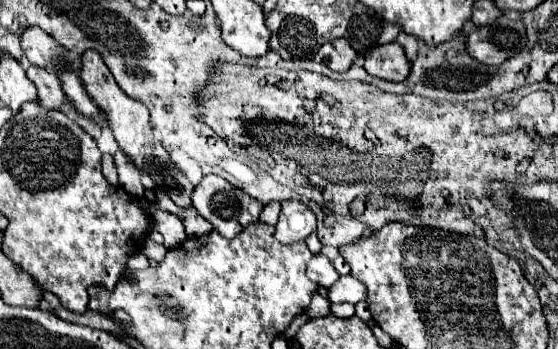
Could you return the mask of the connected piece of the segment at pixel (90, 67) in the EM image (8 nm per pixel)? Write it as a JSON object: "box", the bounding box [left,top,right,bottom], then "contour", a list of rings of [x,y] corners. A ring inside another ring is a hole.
{"box":[80,49,192,209],"contour":[[[92,49],[84,51],[82,57],[80,57],[80,63],[82,63],[80,65],[80,77],[84,81],[84,87],[86,87],[88,95],[94,99],[94,103],[104,111],[104,115],[108,119],[108,125],[114,131],[114,137],[116,137],[120,149],[134,159],[136,167],[148,171],[150,175],[156,175],[156,185],[160,185],[162,189],[166,189],[168,195],[170,195],[170,199],[178,207],[182,207],[182,209],[190,207],[192,205],[192,201],[190,201],[192,185],[190,185],[190,181],[182,173],[176,171],[174,163],[168,159],[168,151],[162,147],[162,143],[156,141],[156,137],[152,133],[152,127],[150,127],[148,109],[140,101],[134,101],[128,95],[124,95],[124,91],[114,81],[112,73],[104,65],[104,61],[102,61],[102,57],[100,57],[98,51],[92,51]]]}

